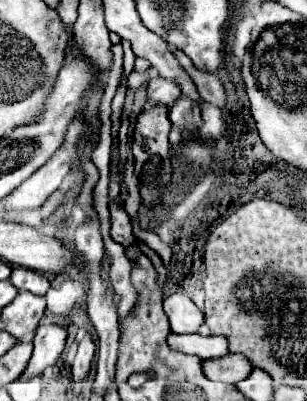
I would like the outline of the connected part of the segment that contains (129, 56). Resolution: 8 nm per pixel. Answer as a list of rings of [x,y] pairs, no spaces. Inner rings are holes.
[[[127,40],[121,41],[123,47],[123,74],[128,77],[130,73],[133,71],[135,54],[132,51],[131,44]]]

